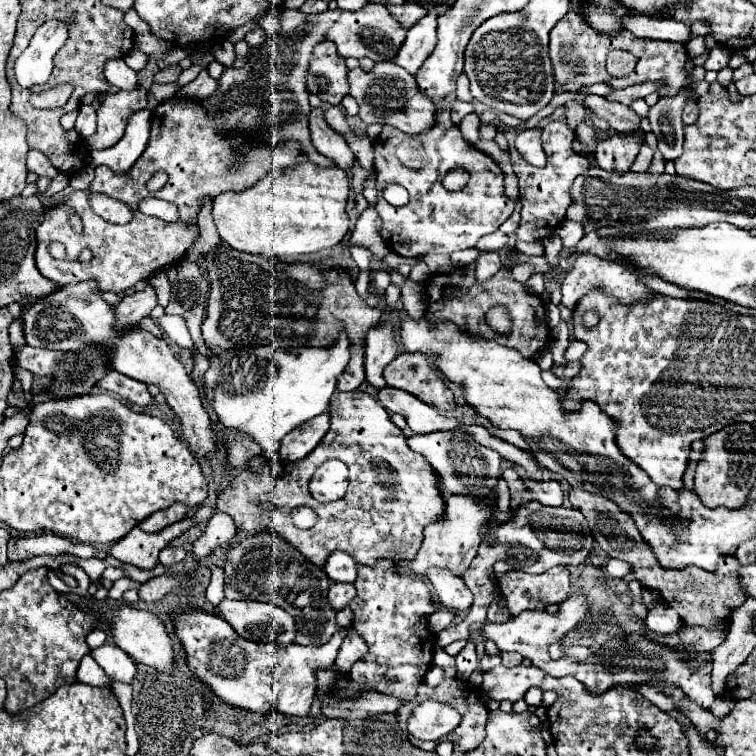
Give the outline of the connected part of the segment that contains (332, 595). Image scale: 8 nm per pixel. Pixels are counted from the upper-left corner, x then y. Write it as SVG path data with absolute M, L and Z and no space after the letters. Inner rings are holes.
M334 583L328 591L328 603L334 607L334 611L342 611L350 599L356 595L356 589L352 583Z

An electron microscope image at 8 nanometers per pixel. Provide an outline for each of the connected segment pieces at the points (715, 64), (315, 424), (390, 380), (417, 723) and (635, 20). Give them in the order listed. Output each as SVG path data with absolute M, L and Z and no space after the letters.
M716 45L716 47L710 51L704 67L706 67L706 69L720 71L720 69L724 69L724 67L728 65L728 61L730 61L730 51L728 51L726 47L722 47L722 45Z
M322 413L310 423L302 423L302 427L296 427L286 435L280 444L280 459L285 462L296 462L304 459L308 453L316 449L316 445L322 441L326 431L330 429L330 415Z
M400 353L392 363L386 365L384 379L390 387L404 389L418 399L436 405L440 411L454 409L452 391L430 369L430 363L424 359L422 353Z
M424 701L412 711L408 719L408 731L418 739L438 741L446 733L454 731L458 723L460 723L460 715L450 705Z
M626 13L622 17L624 29L634 33L636 37L646 37L646 39L662 39L662 41L678 41L686 43L690 27L674 21L674 19L658 19L650 15L630 15Z

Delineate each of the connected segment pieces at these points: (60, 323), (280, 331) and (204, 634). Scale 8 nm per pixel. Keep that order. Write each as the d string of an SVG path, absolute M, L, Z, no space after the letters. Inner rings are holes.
M94 281L58 285L58 291L38 299L30 305L24 317L24 335L30 347L46 347L54 351L82 351L88 347L102 347L110 365L132 379L146 385L156 385L166 395L168 405L182 421L182 431L192 451L208 455L214 451L214 429L210 417L200 401L198 387L190 381L184 365L176 359L164 339L140 327L120 327L114 315L114 307L102 299L102 291Z
M220 243L220 245L216 245L212 251L204 253L198 263L200 263L200 267L206 271L208 281L210 281L208 315L206 315L204 323L202 323L202 337L204 337L204 343L206 343L208 349L214 349L214 347L218 347L218 349L234 349L234 347L254 347L254 345L274 345L274 347L330 347L330 345L334 343L334 339L338 337L338 329L340 329L340 327L346 327L346 333L348 333L350 343L352 343L352 345L350 345L352 359L350 359L350 363L346 365L346 371L340 375L338 391L354 391L354 389L360 387L360 383L364 383L364 335L366 335L366 331L368 331L374 323L378 323L380 311L378 311L376 307L372 309L370 305L366 305L366 301L356 293L356 289L354 289L354 285L352 285L354 279L352 279L352 275L350 275L348 269L344 269L344 267L322 267L322 265L318 265L318 263L312 263L312 265L304 265L304 263L276 263L276 261L272 261L272 259L266 257L266 255L250 255L250 253L234 251L232 247L224 245L224 243Z
M196 609L196 611L174 611L172 613L174 633L180 639L188 669L206 683L214 695L218 695L228 705L238 709L254 711L254 713L270 713L278 711L282 715L308 715L312 699L318 691L316 673L318 669L326 669L334 665L336 653L346 637L346 627L338 629L328 643L320 647L304 647L292 643L288 647L276 643L252 643L242 639L226 619L220 615Z

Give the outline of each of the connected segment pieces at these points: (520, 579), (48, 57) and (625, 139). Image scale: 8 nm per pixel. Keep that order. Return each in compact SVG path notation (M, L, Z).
M554 567L542 575L508 571L500 575L498 583L512 615L526 609L544 611L552 603L562 603L570 593L570 573L566 567Z
M46 21L38 27L28 49L16 61L16 79L22 87L44 85L52 73L52 57L66 43L68 27L62 21Z
M642 129L630 133L614 133L596 145L598 165L606 171L628 171L634 163L640 147L644 145L646 133Z

